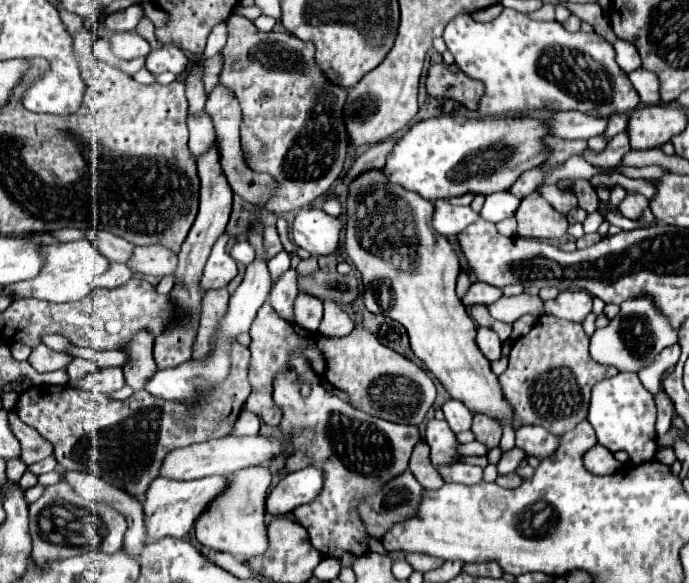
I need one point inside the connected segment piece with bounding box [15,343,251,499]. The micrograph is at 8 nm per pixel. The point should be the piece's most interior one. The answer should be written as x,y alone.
124,443

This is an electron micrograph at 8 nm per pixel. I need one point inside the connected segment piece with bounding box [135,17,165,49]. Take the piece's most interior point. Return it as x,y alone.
145,28

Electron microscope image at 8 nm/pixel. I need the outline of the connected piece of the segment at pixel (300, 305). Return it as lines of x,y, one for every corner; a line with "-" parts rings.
299,293
295,299
295,323
307,331
317,331
323,317
323,303
319,299
309,299
309,295

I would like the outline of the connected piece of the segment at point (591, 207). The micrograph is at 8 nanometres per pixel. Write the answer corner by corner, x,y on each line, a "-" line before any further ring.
577,181
577,183
573,185
573,193
577,193
577,199
579,199
581,207
583,207
587,213
597,211
597,207
599,207
599,197
597,197
597,191
593,191
593,187
591,187
589,181

